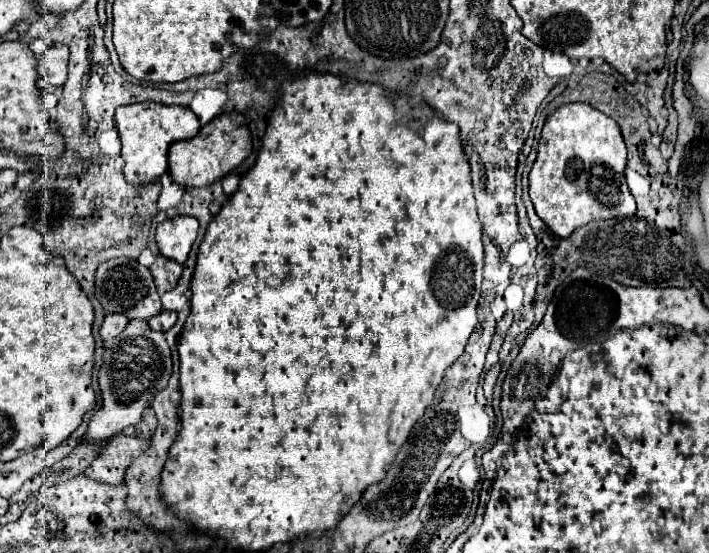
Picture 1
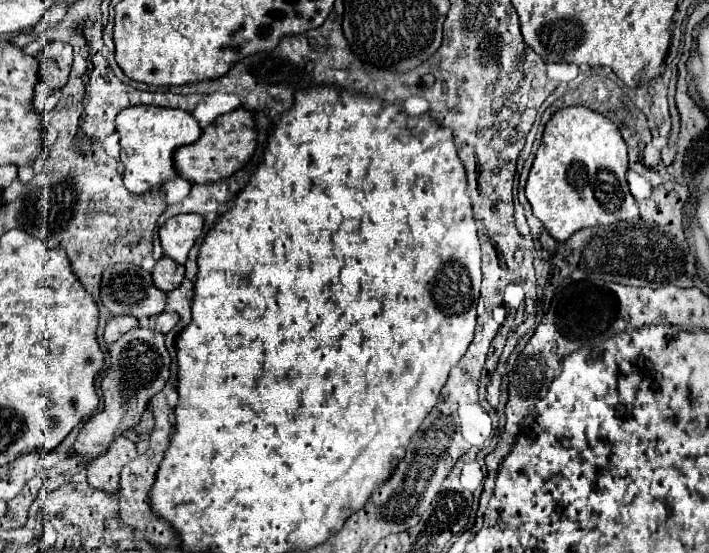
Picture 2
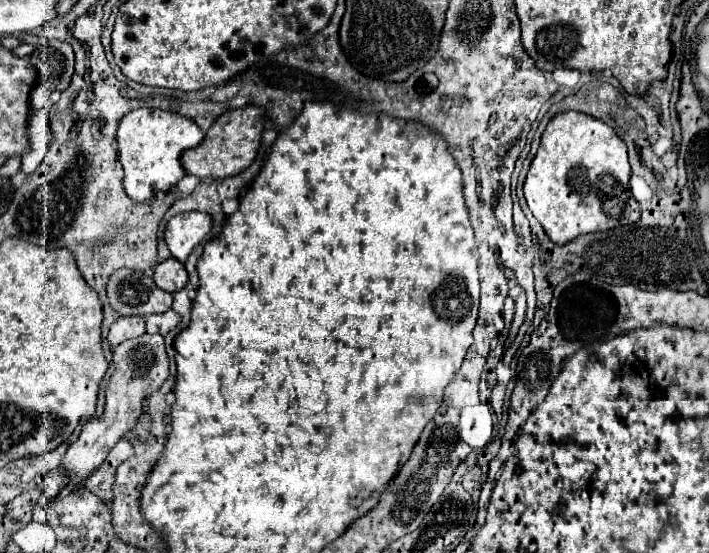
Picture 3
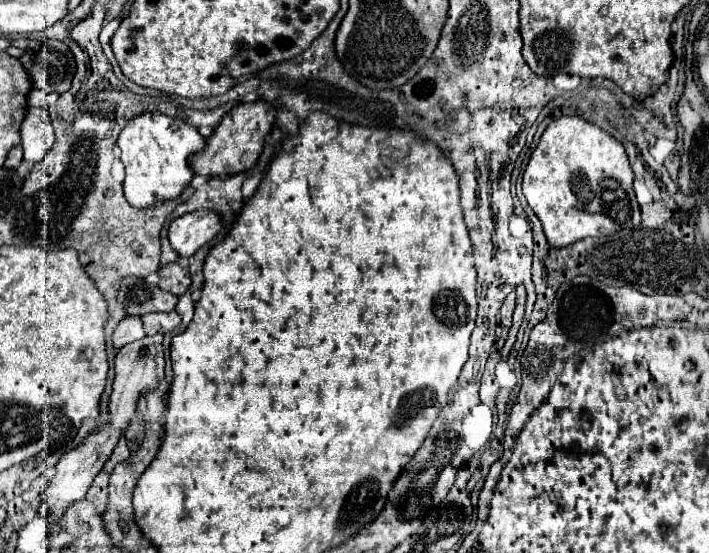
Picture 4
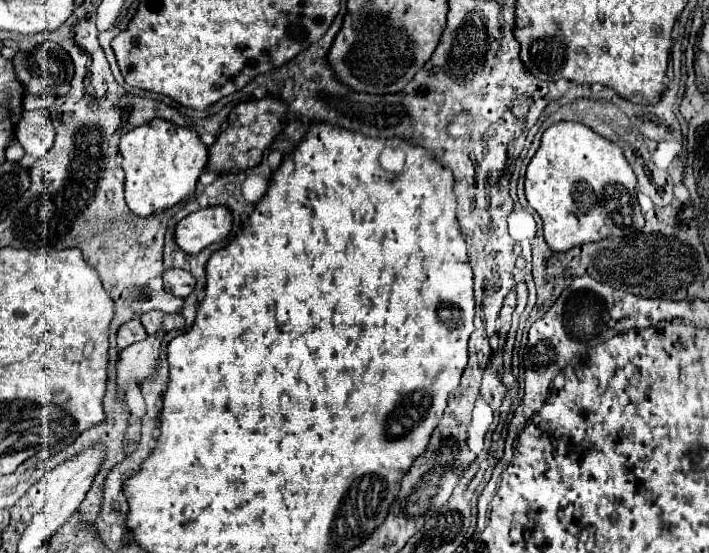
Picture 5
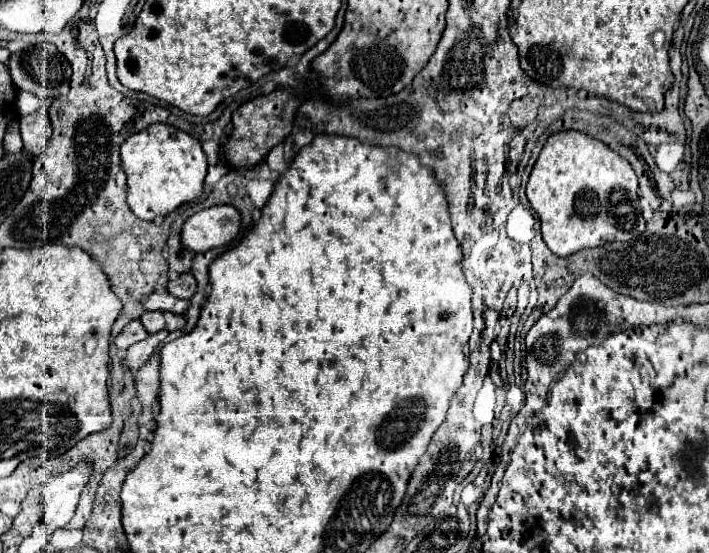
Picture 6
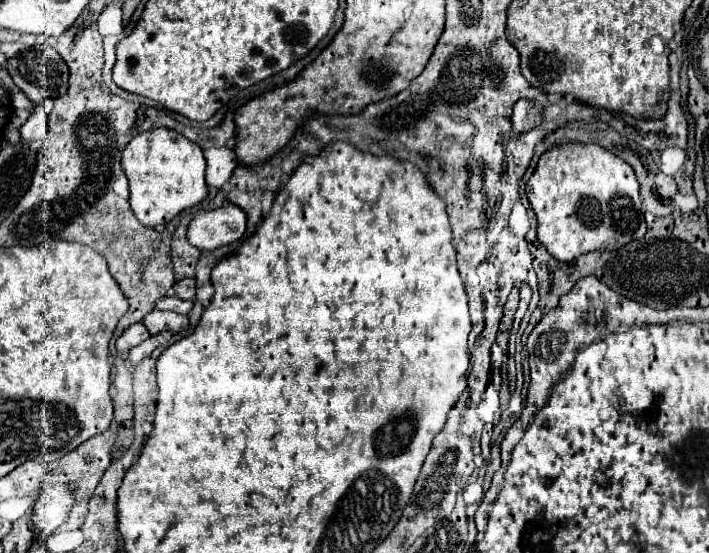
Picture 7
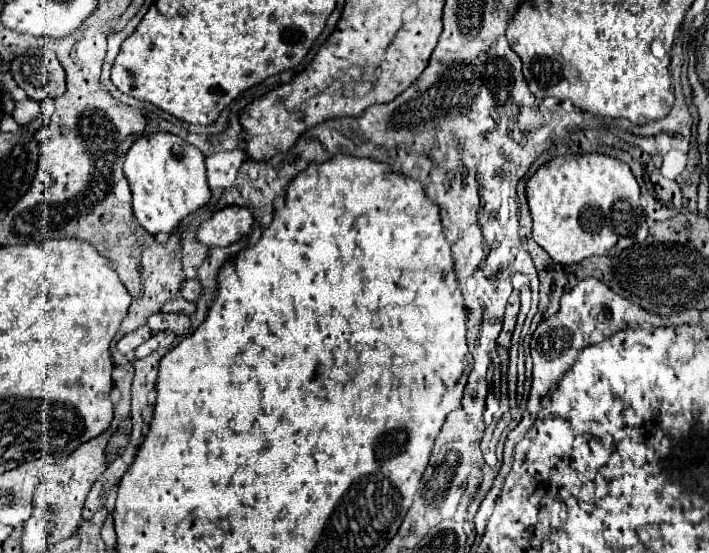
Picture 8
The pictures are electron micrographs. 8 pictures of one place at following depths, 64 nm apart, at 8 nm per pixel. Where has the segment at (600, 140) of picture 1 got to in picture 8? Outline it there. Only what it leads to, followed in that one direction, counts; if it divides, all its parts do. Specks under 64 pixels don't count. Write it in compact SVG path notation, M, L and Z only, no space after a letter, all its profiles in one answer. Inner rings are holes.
M606 154L554 156L528 180L526 198L534 222L532 238L560 264L576 264L588 256L614 256L648 236L634 174L626 162Z

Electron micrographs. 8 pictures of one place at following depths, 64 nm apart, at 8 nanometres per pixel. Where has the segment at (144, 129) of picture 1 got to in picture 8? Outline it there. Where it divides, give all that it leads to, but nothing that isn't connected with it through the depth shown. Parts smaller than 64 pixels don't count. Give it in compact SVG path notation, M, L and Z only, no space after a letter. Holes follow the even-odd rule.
M170 132L140 136L126 152L124 174L132 190L134 216L150 234L170 234L182 218L196 212L210 200L204 154L196 146Z

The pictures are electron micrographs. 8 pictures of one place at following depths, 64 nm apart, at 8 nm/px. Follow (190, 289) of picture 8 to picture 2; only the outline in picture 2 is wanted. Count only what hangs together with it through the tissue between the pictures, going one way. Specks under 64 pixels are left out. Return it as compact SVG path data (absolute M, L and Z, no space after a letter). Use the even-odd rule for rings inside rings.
M162 256L154 270L152 270L152 278L154 278L154 286L162 292L172 292L174 288L180 286L182 278L184 278L184 266L176 264L172 258Z

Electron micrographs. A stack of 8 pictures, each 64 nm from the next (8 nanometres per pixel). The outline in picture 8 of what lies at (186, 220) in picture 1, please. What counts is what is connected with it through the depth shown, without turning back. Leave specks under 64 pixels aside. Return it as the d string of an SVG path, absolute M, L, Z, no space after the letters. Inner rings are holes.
M226 206L196 228L196 240L204 246L228 246L250 232L252 212L242 206Z

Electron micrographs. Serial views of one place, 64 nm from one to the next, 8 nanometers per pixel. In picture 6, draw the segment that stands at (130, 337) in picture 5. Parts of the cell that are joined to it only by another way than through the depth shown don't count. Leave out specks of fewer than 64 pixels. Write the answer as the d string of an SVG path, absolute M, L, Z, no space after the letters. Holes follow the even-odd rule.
M132 320L130 324L126 324L124 328L122 328L122 332L120 332L120 336L116 336L116 346L120 348L120 350L126 350L128 346L132 346L134 342L140 342L140 340L144 340L148 336L148 332L144 330L144 326L142 326L142 322L140 320Z

